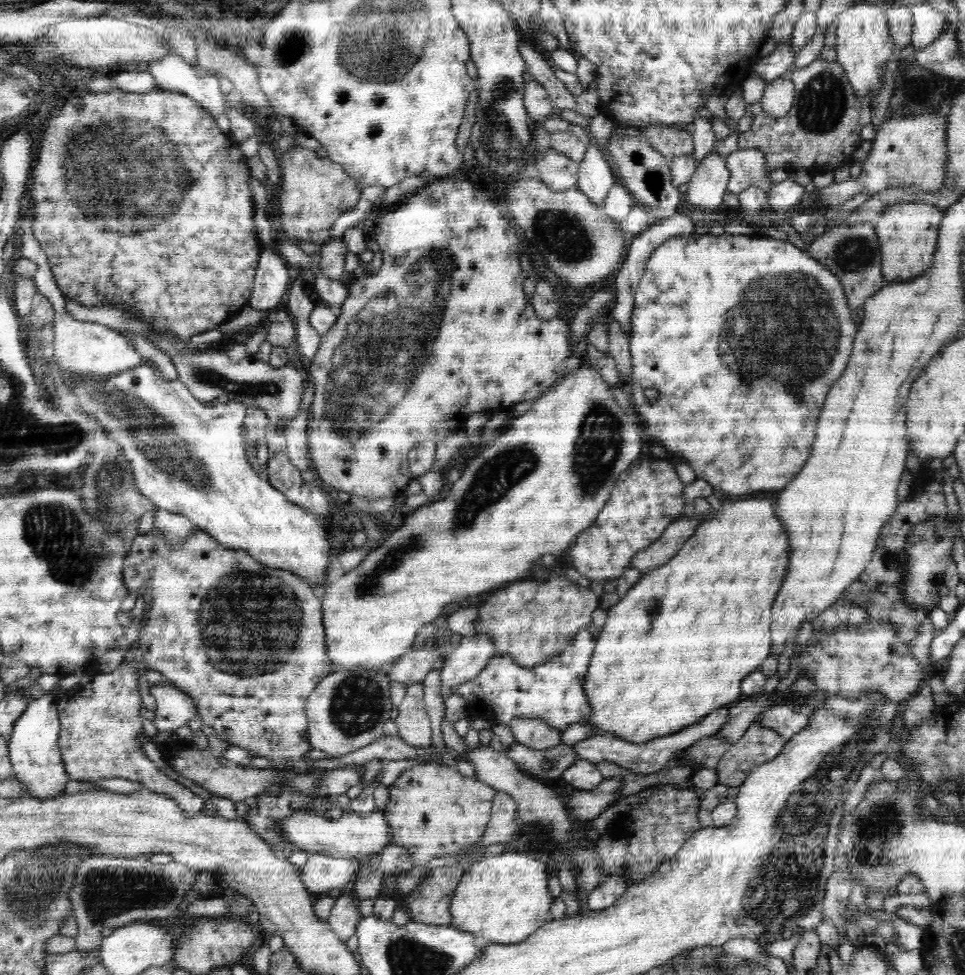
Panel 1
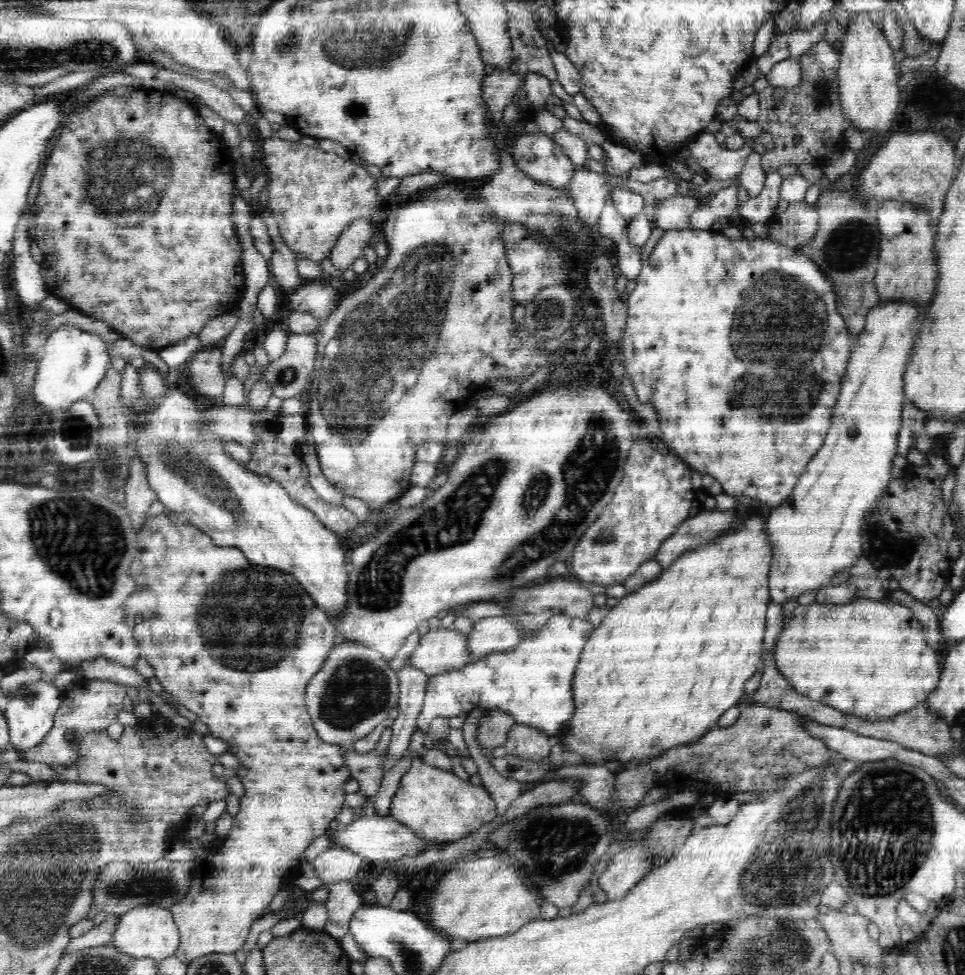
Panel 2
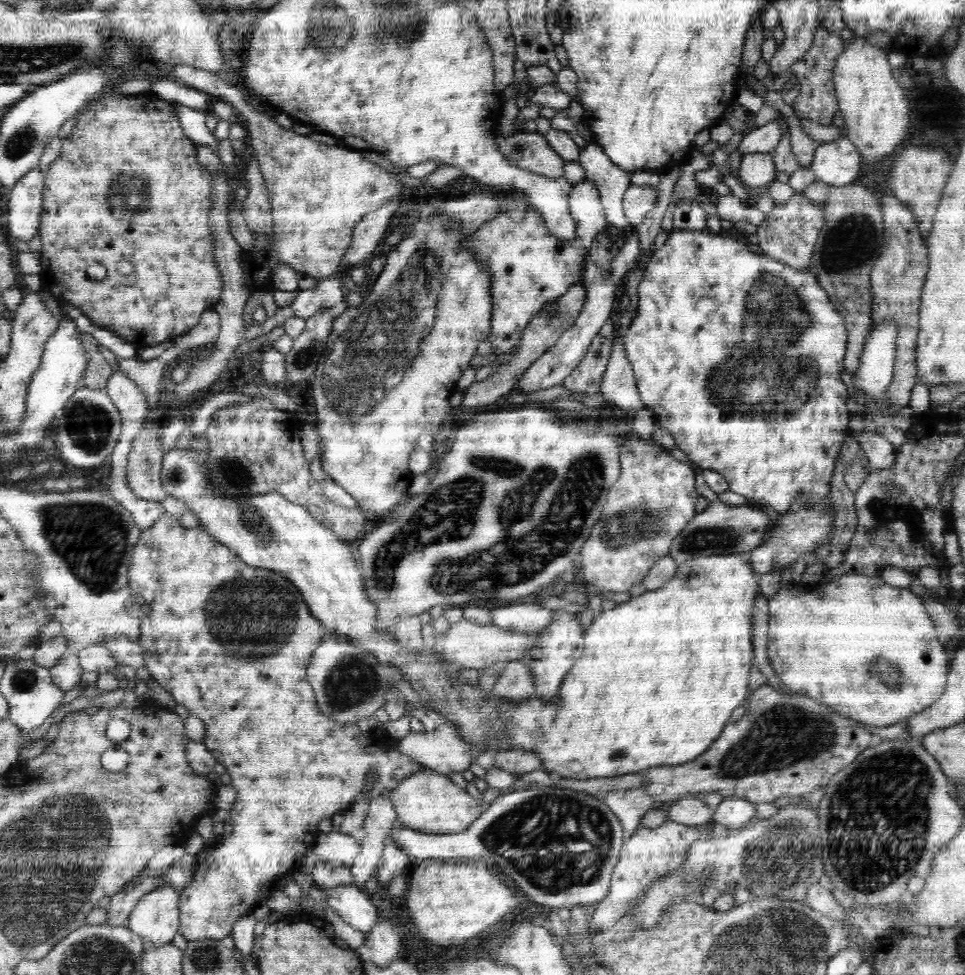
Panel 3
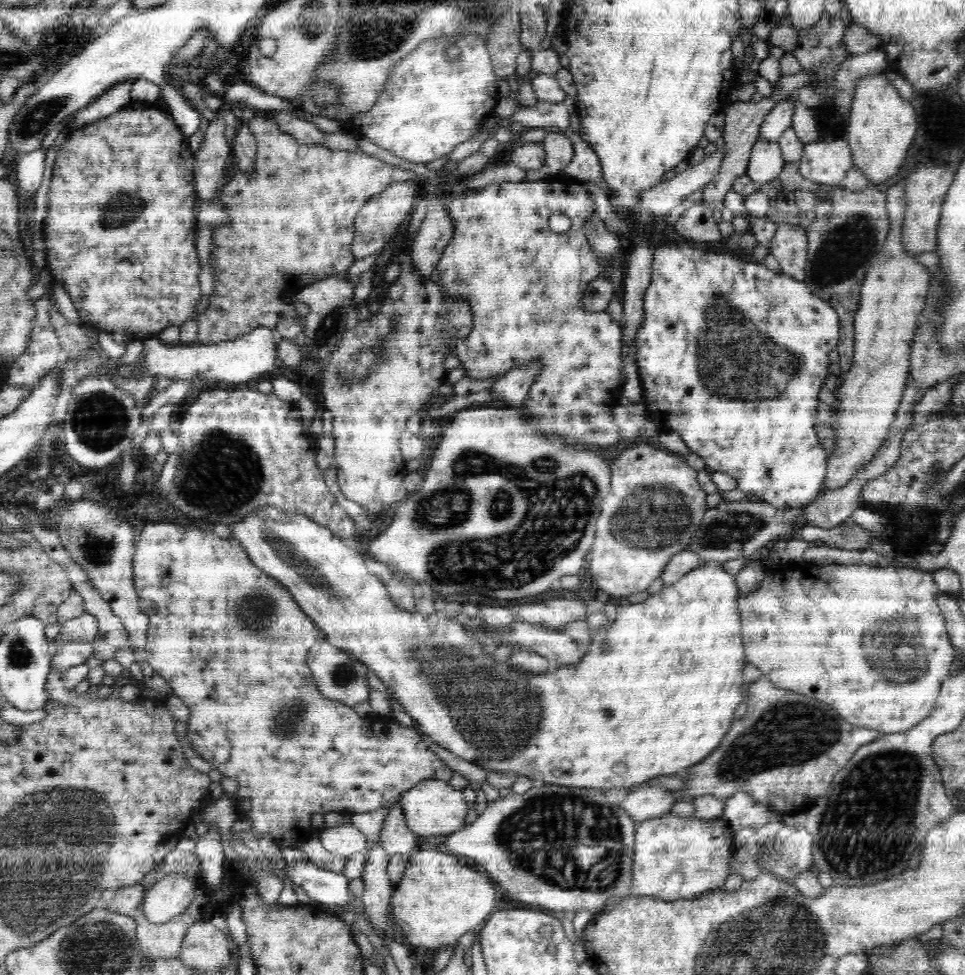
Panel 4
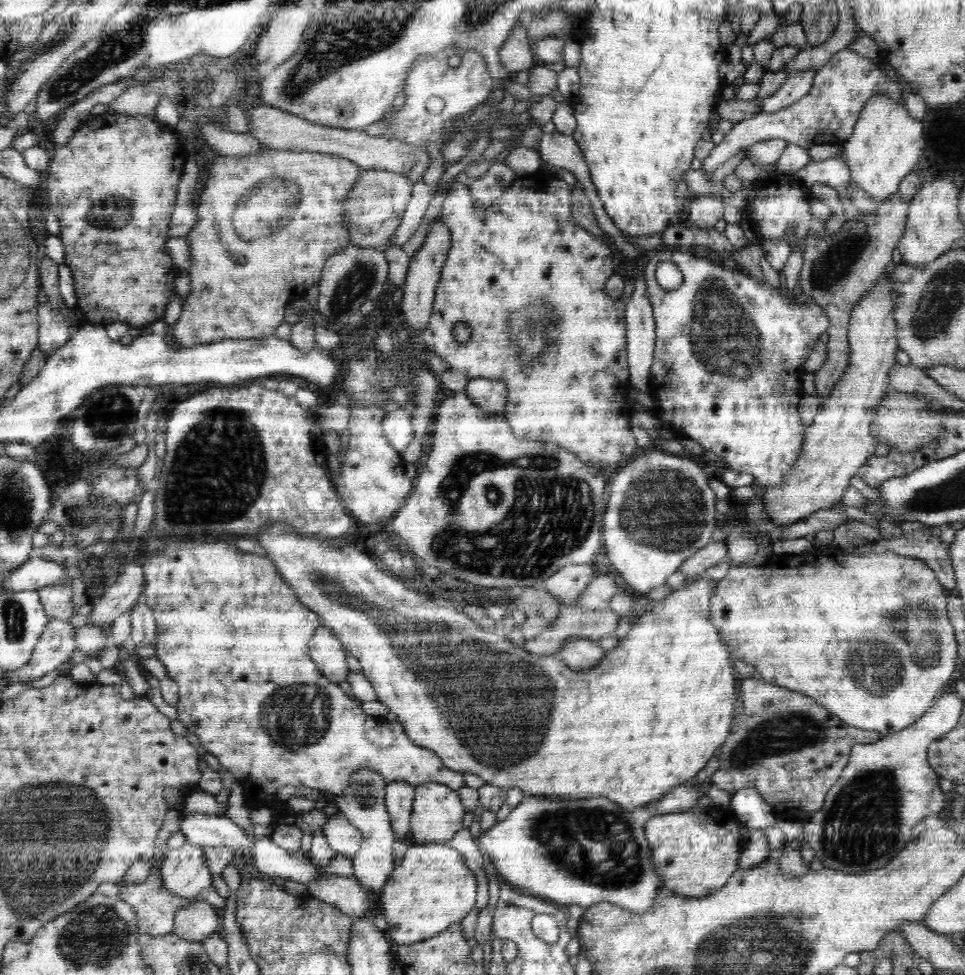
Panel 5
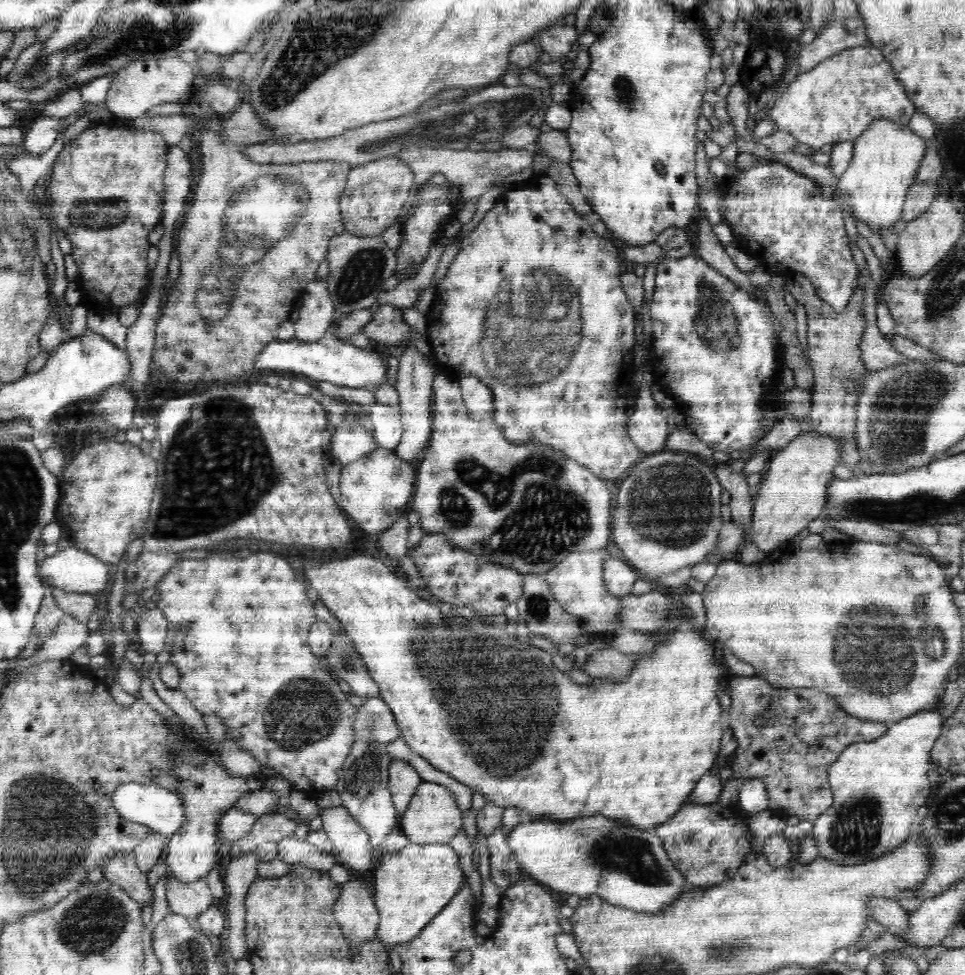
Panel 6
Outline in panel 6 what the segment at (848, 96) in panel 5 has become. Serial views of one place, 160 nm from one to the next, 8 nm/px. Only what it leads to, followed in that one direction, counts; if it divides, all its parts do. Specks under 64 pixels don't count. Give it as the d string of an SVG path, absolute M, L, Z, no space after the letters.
M870 46L838 52L812 70L798 74L763 119L774 123L776 131L788 132L800 144L819 152L824 144L853 141L862 136L878 118L908 127L916 112L890 63Z

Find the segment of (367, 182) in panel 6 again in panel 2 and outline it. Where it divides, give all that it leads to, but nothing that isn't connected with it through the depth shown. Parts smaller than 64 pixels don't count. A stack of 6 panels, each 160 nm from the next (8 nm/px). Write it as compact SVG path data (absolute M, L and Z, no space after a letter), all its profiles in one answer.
M371 217L353 220L330 251L329 259L335 268L344 271L352 267L354 260L363 256L363 246L371 244L370 238L374 236L375 230Z

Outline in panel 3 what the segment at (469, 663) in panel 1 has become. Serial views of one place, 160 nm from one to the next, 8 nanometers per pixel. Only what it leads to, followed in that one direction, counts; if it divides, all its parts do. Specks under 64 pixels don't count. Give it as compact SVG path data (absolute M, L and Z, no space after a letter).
M516 604L489 610L489 624L502 630L515 630L526 634L536 633L546 628L558 613L558 610L539 607L532 604Z

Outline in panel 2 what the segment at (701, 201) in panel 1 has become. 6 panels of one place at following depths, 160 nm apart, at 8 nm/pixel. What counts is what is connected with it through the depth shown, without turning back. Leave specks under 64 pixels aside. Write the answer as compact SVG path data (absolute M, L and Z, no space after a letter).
M708 132L697 133L688 142L690 155L707 174L704 176L707 182L733 179L739 175L751 153L750 147L752 143L746 141L738 150L723 149L716 143L714 134Z

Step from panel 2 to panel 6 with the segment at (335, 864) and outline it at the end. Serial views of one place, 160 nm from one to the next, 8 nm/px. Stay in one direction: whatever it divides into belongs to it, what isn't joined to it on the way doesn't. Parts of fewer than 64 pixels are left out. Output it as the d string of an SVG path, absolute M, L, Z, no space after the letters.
M340 805L321 811L322 829L334 845L338 864L349 868L353 875L363 875L372 862L368 833Z

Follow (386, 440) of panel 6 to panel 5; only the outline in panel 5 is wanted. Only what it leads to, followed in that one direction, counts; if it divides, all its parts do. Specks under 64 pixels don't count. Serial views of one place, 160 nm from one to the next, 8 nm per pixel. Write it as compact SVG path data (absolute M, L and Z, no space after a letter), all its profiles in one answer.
M397 407L382 420L382 429L390 445L401 453L412 442L412 416L407 407Z

